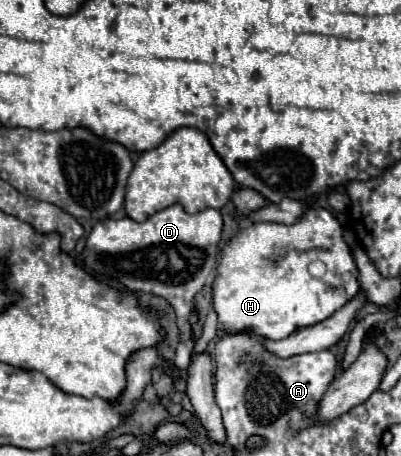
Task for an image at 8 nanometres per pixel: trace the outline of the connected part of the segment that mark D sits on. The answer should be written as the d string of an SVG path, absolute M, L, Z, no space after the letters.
M177 203L159 211L157 215L151 215L143 223L137 223L131 217L99 221L91 229L85 243L85 251L81 253L79 265L91 275L101 275L119 281L129 291L153 293L171 303L179 327L179 345L172 364L179 375L187 371L191 363L193 339L189 315L193 313L195 295L203 289L205 281L215 271L221 229L223 219L217 209L205 209L195 215L189 215Z

